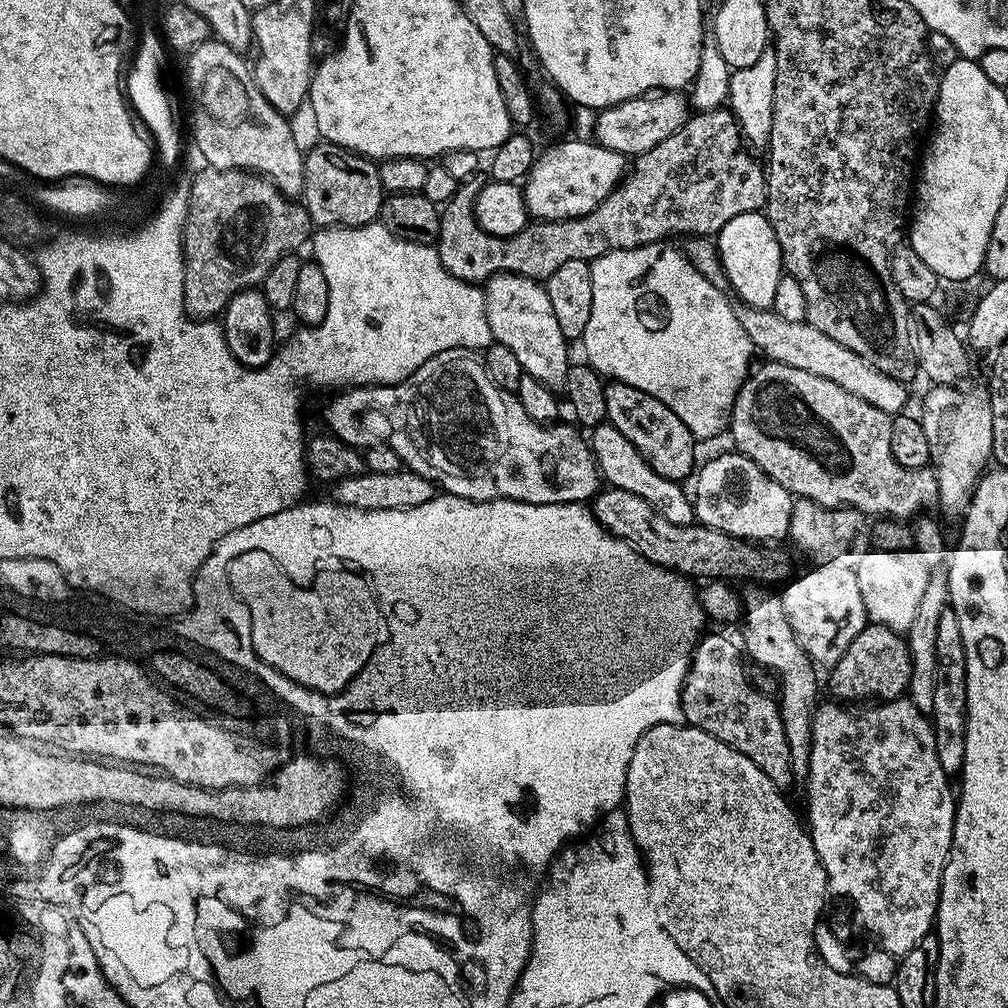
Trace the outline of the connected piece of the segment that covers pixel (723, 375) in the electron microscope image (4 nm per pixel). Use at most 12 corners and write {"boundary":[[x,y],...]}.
{"boundary":[[659,243],[591,261],[593,370],[704,442],[754,349]]}

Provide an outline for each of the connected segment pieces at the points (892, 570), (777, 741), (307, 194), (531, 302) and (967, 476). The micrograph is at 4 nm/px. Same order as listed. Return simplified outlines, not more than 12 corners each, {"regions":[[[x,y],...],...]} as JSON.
{"regions":[[[872,548],[854,571],[869,621],[907,633],[930,565]],[[701,635],[684,720],[746,754],[794,777],[780,705],[748,681],[728,636]],[[321,142],[304,153],[313,225],[357,228],[385,190],[366,156]],[[509,272],[482,291],[493,341],[563,389],[570,367],[547,287]],[[929,387],[918,412],[939,511],[968,511],[992,460],[983,391]]]}

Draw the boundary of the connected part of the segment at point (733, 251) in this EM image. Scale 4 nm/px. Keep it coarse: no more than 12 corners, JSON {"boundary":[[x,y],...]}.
{"boundary":[[763,211],[730,218],[714,240],[727,287],[771,309],[782,275]]}

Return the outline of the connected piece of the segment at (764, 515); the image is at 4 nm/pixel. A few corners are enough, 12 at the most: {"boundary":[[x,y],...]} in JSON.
{"boundary":[[735,450],[694,476],[699,523],[787,537],[792,493]]}

